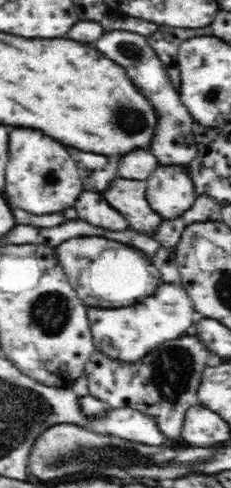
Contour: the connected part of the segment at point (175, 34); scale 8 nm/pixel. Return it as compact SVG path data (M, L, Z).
M164 27L162 31L154 33L148 43L154 47L154 51L160 55L160 59L166 63L172 83L176 91L180 91L182 85L182 78L180 71L178 71L178 49L180 43L184 43L190 37L196 35L212 35L212 27L200 27L200 29L184 29L184 27Z

